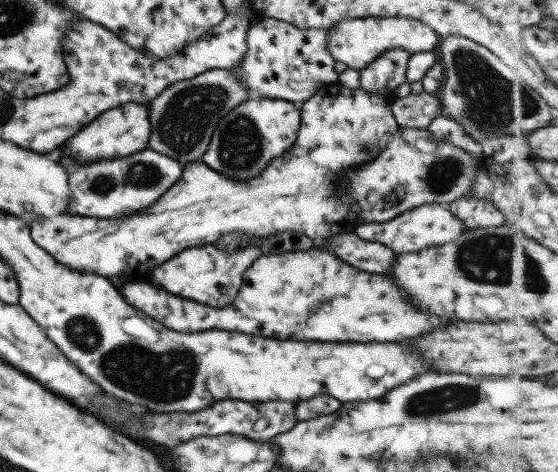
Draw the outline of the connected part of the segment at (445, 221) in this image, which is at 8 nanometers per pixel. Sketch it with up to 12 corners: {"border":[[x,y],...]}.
{"border":[[446,204],[361,224],[361,240],[415,250],[455,240],[465,226]]}

